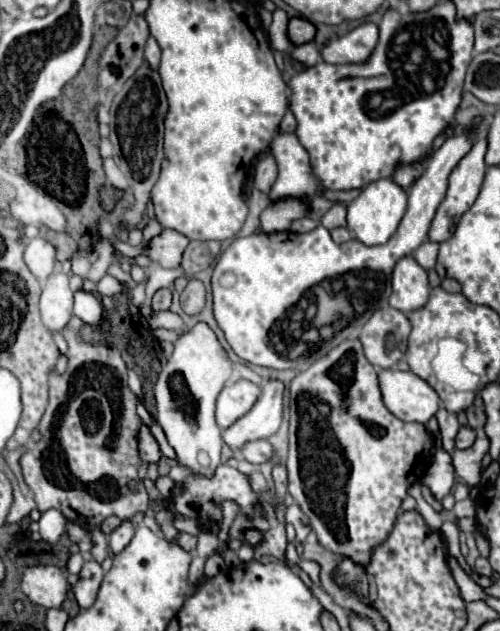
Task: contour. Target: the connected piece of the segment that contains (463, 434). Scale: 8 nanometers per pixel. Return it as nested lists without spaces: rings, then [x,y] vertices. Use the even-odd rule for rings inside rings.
[[[462,427],[458,431],[458,435],[456,435],[456,449],[468,449],[468,447],[472,447],[474,439],[476,439],[476,431],[470,429],[470,427]]]

